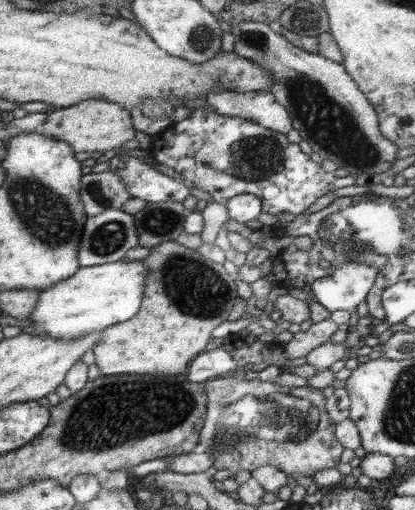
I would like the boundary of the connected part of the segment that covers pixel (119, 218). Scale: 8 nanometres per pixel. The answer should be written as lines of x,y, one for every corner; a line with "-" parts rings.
107,209
95,216
87,216
83,229
82,242
79,244
78,258
81,267
97,266
125,257
128,250
139,244
134,215
121,209

